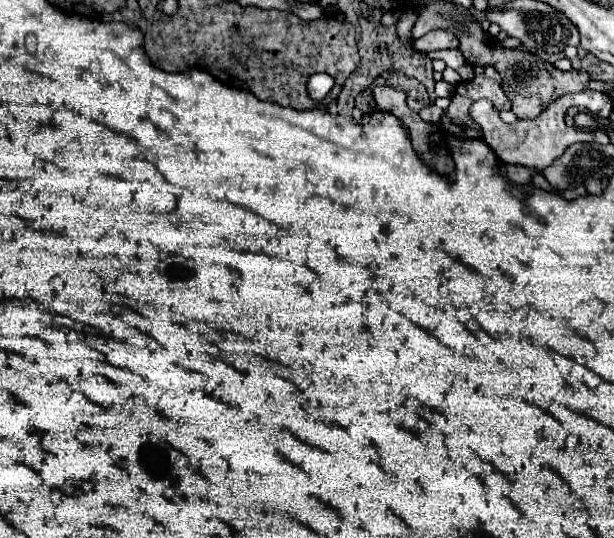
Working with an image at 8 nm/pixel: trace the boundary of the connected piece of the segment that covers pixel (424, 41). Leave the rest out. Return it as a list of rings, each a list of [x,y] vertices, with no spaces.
[[[430,31],[424,37],[416,39],[414,47],[420,53],[428,53],[428,51],[436,51],[436,49],[456,49],[458,39],[450,31]]]

